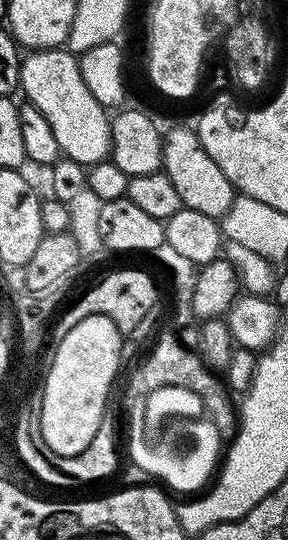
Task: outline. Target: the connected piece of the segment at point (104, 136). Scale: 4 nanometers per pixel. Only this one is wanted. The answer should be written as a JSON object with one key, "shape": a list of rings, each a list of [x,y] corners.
{"shape":[[[66,49],[31,51],[23,55],[21,81],[26,102],[41,109],[57,137],[60,152],[82,165],[94,165],[106,160],[111,153],[111,120],[108,112],[89,93],[81,78],[78,58]]]}

